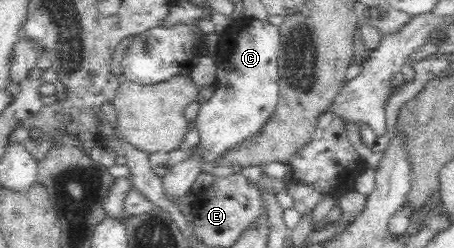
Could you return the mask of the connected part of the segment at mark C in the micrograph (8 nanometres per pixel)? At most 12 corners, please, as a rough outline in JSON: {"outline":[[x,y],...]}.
{"outline":[[240,19],[219,36],[200,142],[149,153],[214,163],[252,139],[278,105],[280,34]]}

